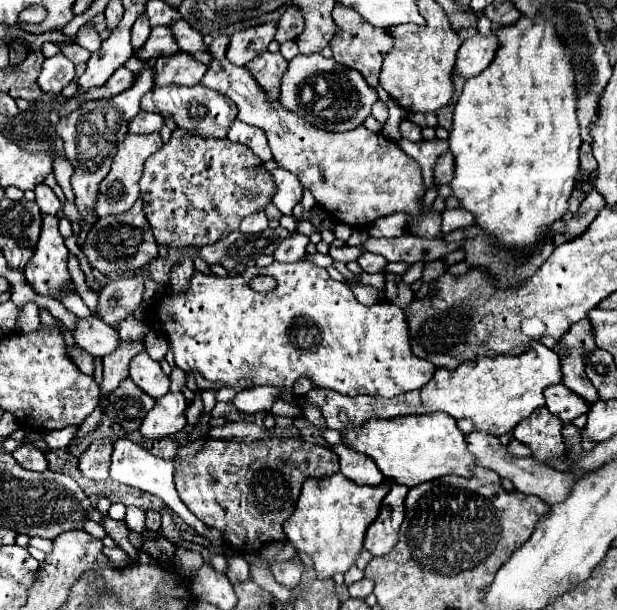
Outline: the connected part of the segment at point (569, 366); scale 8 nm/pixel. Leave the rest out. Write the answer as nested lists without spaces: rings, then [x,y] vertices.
[[[582,319],[580,323],[572,325],[562,339],[558,341],[558,355],[562,359],[562,373],[564,373],[564,385],[568,389],[572,389],[574,393],[578,393],[580,397],[588,399],[588,403],[596,403],[598,401],[598,393],[592,387],[590,379],[586,377],[584,369],[586,369],[586,359],[592,351],[596,351],[596,343],[594,343],[594,333],[592,337],[588,335],[588,331],[592,329],[592,323],[588,319]]]

